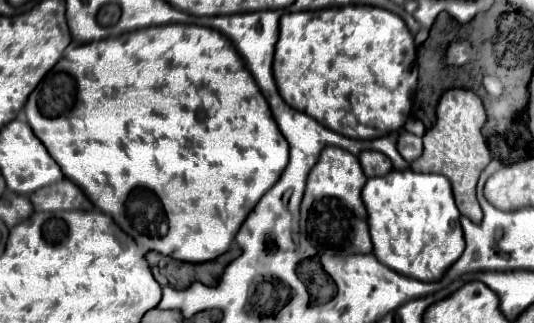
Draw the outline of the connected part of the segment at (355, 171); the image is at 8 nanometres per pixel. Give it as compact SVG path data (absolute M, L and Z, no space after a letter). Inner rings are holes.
M339 146L323 148L307 178L307 190L301 202L301 232L317 250L333 250L335 254L367 254L373 250L367 212L361 202L361 188L365 182L367 176L351 152Z

